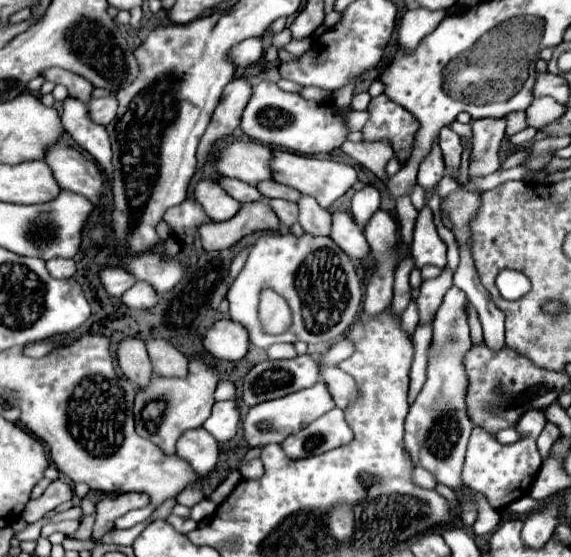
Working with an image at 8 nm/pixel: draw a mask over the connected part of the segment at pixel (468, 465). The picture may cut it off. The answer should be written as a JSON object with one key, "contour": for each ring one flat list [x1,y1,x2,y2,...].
{"contour":[[527,410,519,416,515,430,521,436,517,442,513,444,499,444,489,432,485,432,483,428,473,428,469,444,467,444,467,454,465,454,465,464,463,464,463,472,461,472,461,480,463,484,467,484,469,488,481,492,489,504,497,510,509,506,511,502,523,498,525,494,529,494,533,480,539,472,541,466,541,454,537,450,537,436,541,434,541,430,545,428,545,416,539,410]]}

